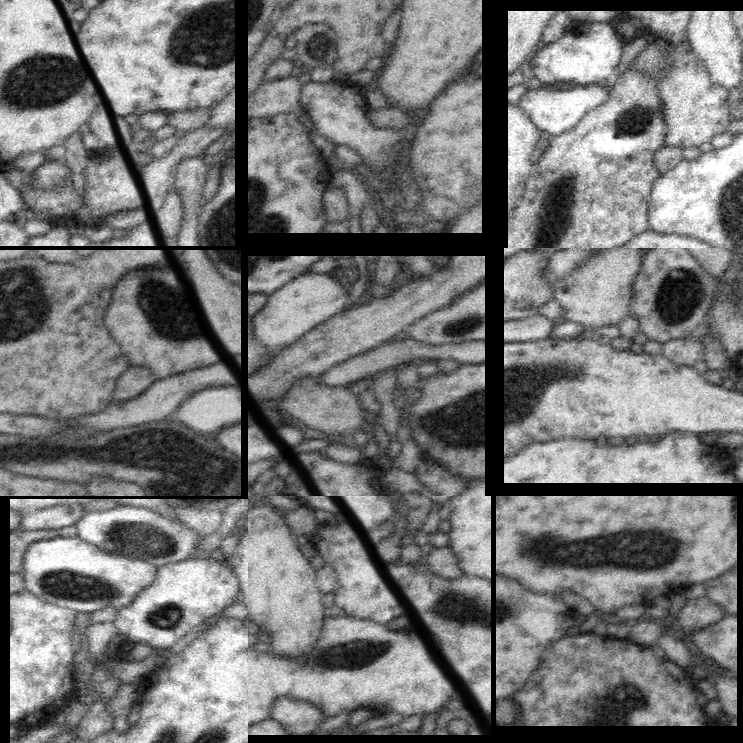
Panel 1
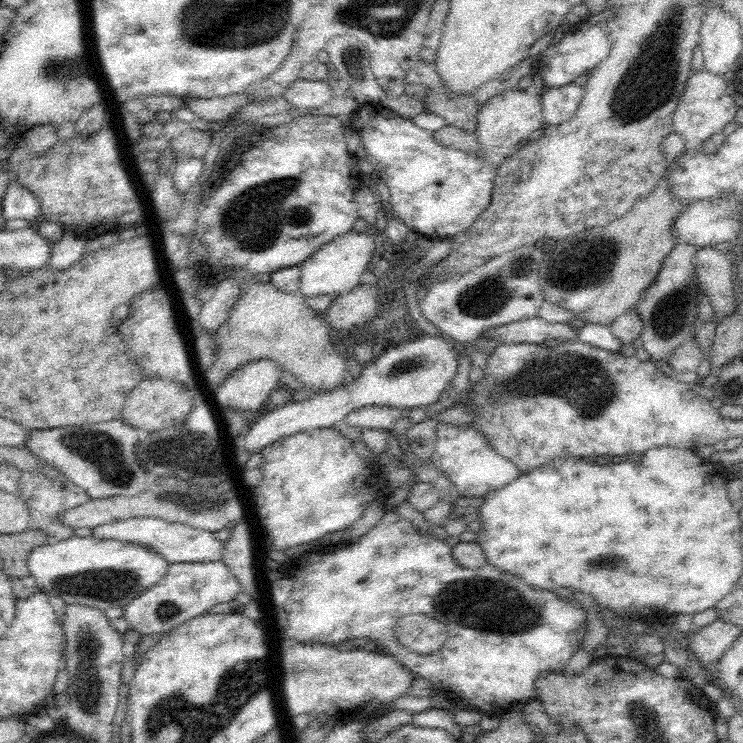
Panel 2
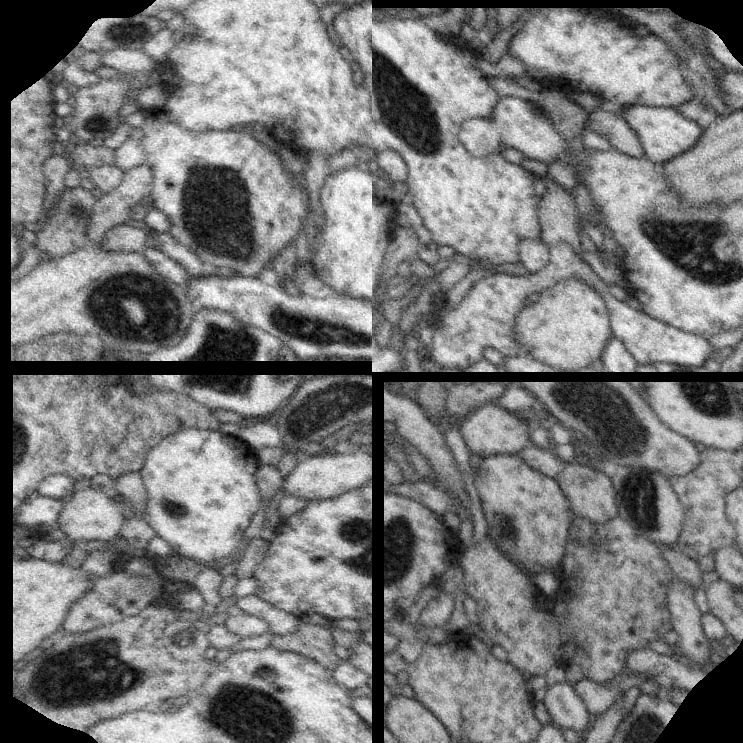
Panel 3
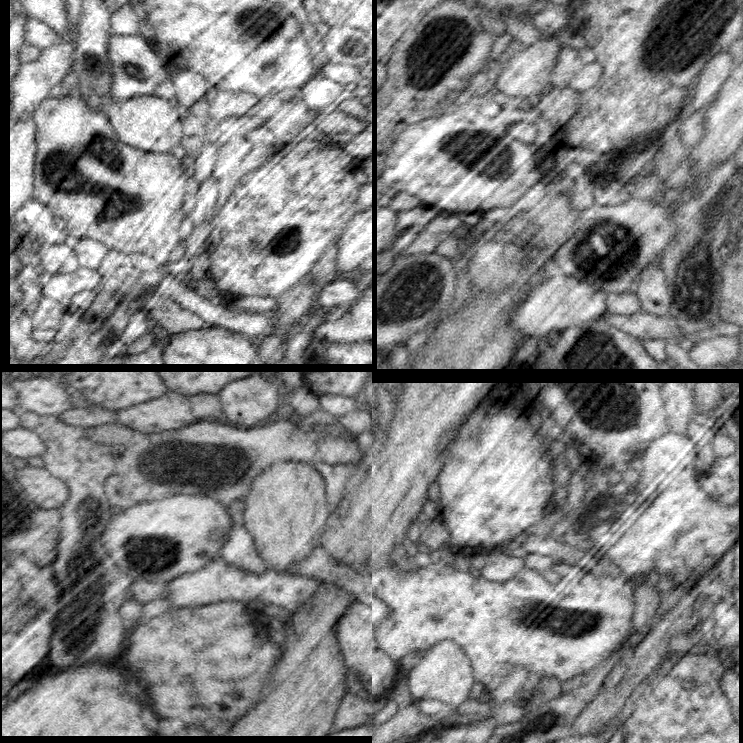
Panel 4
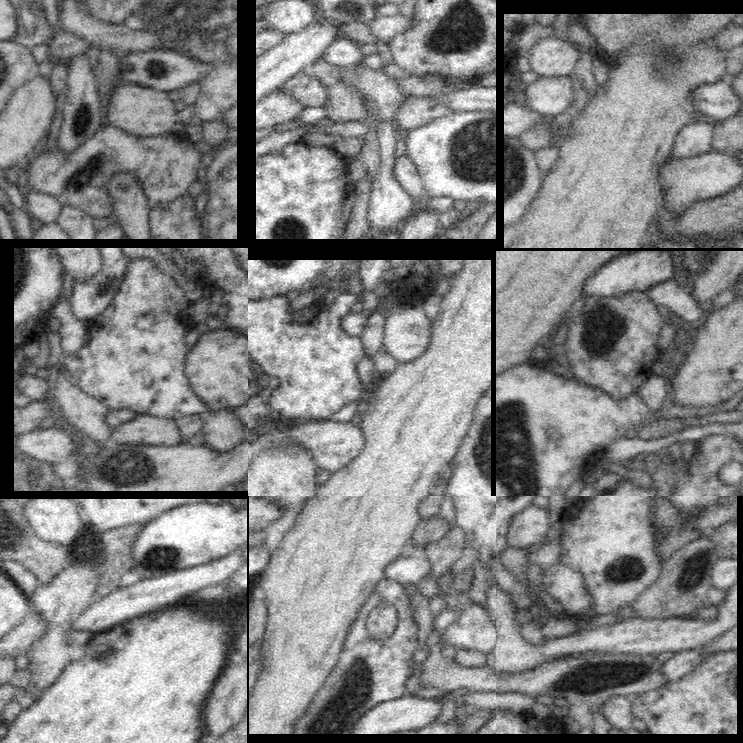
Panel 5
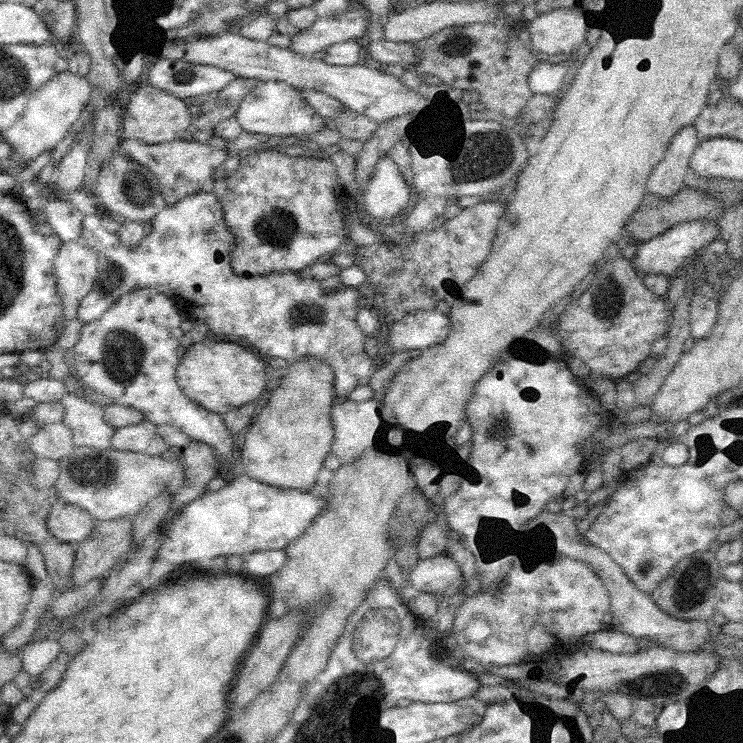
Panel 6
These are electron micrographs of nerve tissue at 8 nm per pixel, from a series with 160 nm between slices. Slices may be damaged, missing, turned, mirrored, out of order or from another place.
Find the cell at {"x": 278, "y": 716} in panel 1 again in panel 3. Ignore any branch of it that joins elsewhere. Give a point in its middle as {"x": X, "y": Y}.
{"x": 611, "y": 125}

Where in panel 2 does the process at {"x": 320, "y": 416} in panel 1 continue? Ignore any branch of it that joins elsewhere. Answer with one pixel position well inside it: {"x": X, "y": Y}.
{"x": 261, "y": 325}

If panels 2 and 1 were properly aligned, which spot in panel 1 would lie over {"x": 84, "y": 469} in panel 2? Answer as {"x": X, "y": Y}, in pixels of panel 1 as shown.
{"x": 75, "y": 462}

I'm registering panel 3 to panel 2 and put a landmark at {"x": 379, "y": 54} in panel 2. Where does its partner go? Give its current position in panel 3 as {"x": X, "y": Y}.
{"x": 166, "y": 625}

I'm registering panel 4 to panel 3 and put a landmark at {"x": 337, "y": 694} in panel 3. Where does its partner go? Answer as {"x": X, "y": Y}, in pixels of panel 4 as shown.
{"x": 211, "y": 96}

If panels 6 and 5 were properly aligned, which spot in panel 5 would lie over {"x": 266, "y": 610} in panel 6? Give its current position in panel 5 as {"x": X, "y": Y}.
{"x": 267, "y": 600}

